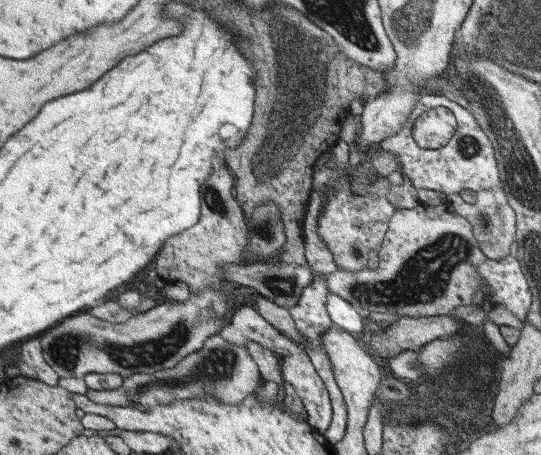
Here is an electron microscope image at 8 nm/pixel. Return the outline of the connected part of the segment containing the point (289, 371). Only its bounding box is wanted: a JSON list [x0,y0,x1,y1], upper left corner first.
[217,306,332,433]

